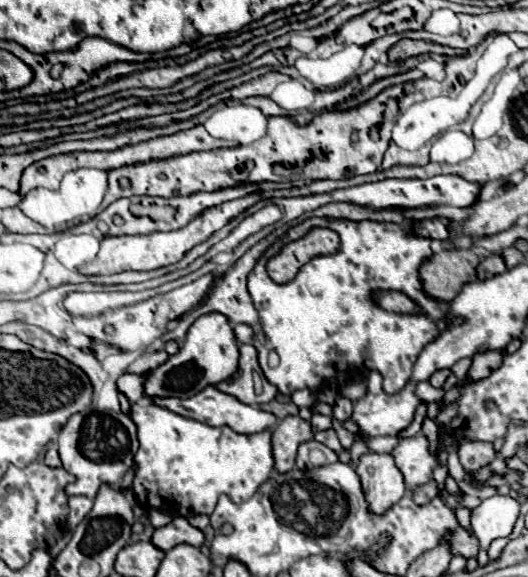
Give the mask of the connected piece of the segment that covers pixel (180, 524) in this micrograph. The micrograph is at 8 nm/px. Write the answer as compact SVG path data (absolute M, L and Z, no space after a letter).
M173 518L171 524L157 528L151 536L151 544L163 552L171 550L177 544L191 544L191 546L201 546L203 544L203 532L193 528L185 518Z

